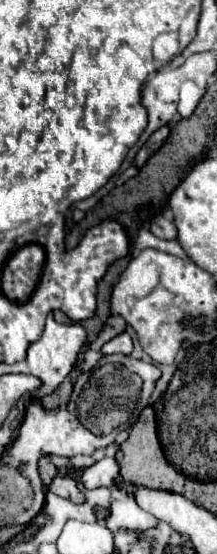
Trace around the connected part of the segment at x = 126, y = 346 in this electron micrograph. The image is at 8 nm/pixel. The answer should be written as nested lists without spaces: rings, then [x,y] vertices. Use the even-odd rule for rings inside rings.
[[[120,333],[118,337],[114,337],[112,341],[108,341],[102,351],[102,355],[112,355],[112,353],[122,353],[122,355],[130,355],[132,353],[132,339],[128,333]]]

